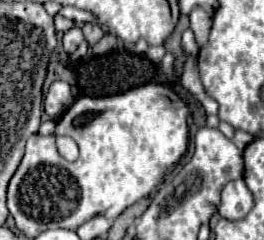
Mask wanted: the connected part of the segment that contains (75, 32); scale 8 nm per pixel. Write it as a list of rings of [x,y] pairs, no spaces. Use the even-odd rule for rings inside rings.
[[[71,27],[71,29],[63,35],[63,49],[65,49],[67,53],[73,53],[81,41],[83,41],[81,27]]]

